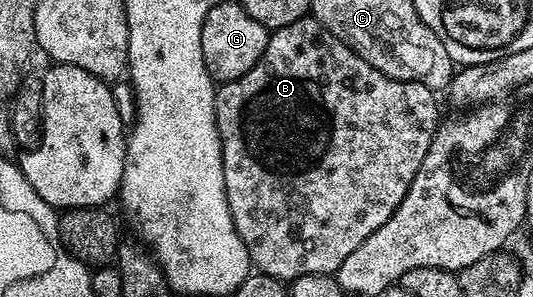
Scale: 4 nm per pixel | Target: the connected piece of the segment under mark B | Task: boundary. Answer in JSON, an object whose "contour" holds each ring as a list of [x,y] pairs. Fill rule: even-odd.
{"contour":[[[312,17],[300,19],[289,27],[272,32],[267,49],[257,64],[243,73],[243,77],[220,84],[216,88],[215,98],[225,196],[233,224],[247,249],[250,264],[260,274],[282,281],[292,281],[304,275],[336,273],[343,261],[347,261],[347,257],[351,257],[351,253],[355,253],[355,249],[359,249],[359,245],[363,245],[363,241],[367,241],[367,237],[371,237],[371,233],[375,233],[375,229],[379,229],[379,225],[386,223],[395,209],[399,209],[407,189],[411,189],[411,181],[415,181],[415,173],[419,173],[419,165],[423,165],[423,157],[427,157],[427,149],[439,126],[438,96],[430,87],[422,83],[404,83],[379,73],[379,69],[367,65],[363,57],[359,57],[342,39],[332,35],[318,19]]]}

